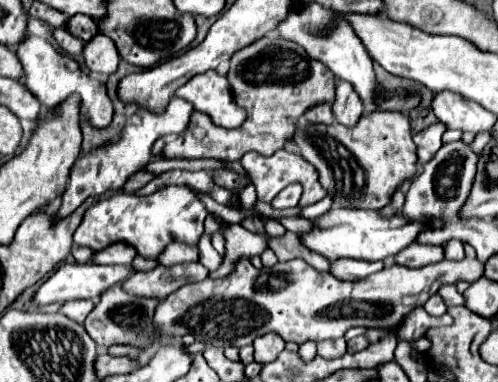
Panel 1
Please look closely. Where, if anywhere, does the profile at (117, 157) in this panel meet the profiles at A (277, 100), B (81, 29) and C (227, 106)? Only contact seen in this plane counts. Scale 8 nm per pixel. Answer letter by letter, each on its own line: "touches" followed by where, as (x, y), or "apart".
A: touches (184, 129)
B: apart
C: touches (185, 100)

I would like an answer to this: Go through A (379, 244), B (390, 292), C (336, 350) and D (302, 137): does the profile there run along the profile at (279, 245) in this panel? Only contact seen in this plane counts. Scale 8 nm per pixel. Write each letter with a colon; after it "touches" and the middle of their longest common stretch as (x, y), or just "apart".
A: touches (312, 249)
B: touches (305, 261)
C: apart
D: apart

